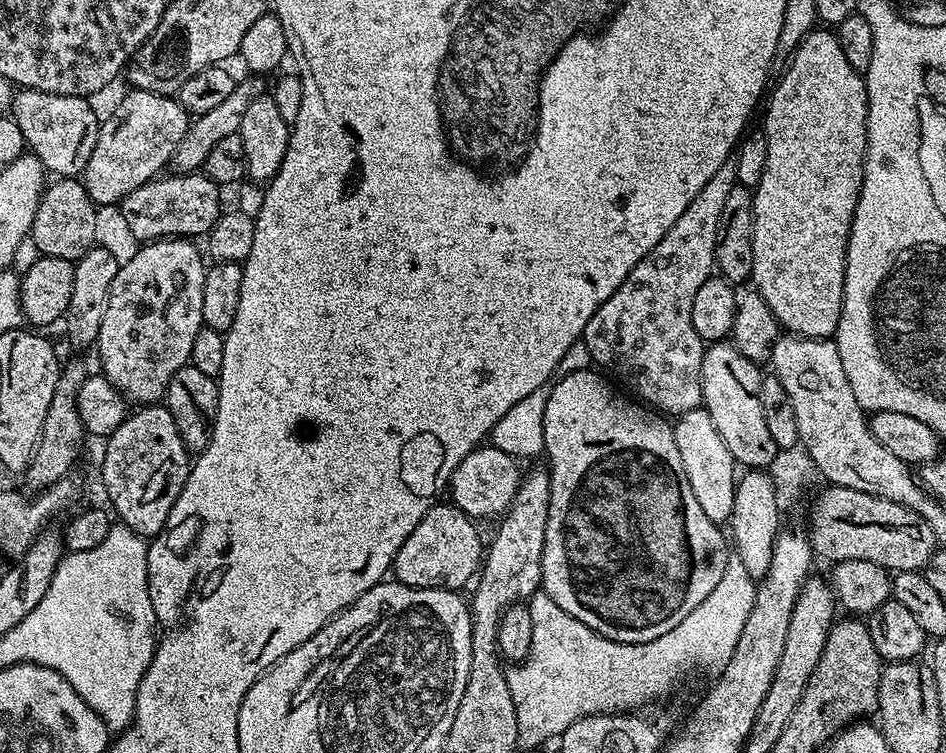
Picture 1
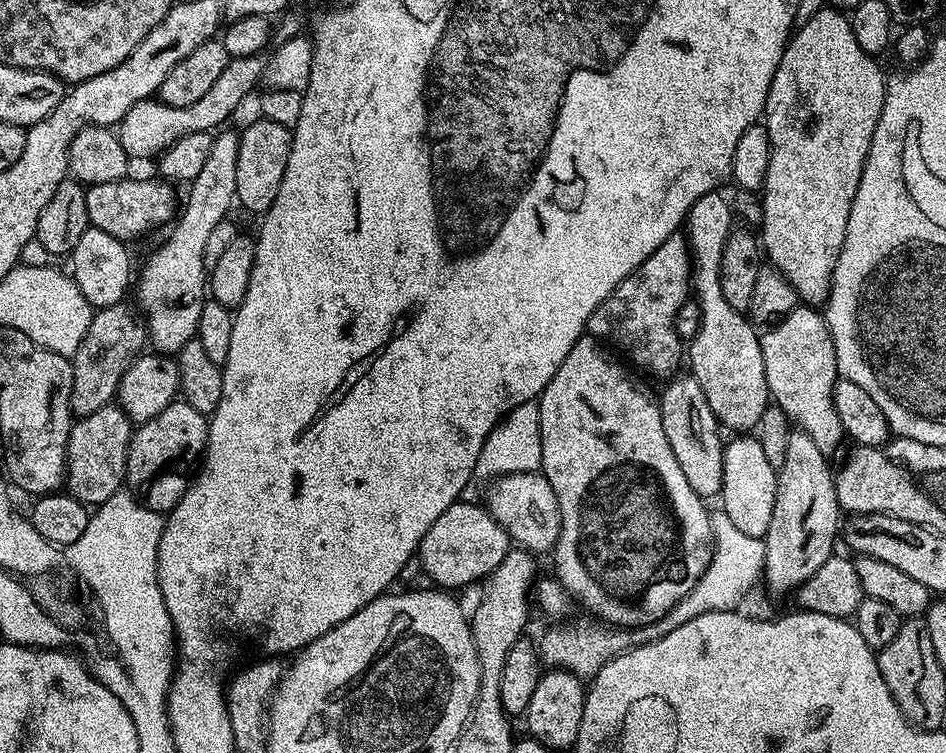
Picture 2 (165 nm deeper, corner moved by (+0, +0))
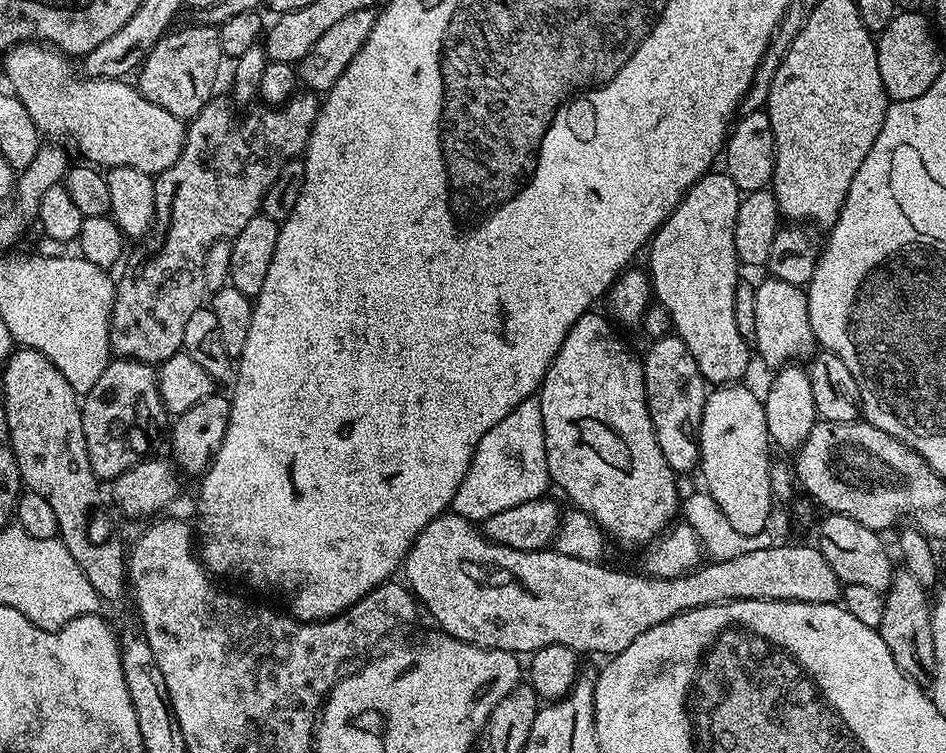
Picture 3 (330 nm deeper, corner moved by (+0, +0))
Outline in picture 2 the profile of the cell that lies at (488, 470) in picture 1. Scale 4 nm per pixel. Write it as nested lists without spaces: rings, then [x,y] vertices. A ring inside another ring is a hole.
[[[543,471],[523,472],[498,476],[487,485],[489,514],[508,531],[509,537],[527,552],[551,553],[556,547],[562,518],[558,498],[554,498],[554,486],[544,477]]]

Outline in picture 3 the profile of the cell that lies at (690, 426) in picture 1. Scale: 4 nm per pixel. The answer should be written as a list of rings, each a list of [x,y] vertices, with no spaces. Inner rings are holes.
[[[673,334],[647,346],[648,353],[642,356],[644,393],[662,458],[666,458],[677,474],[695,473],[700,462],[700,423],[709,393],[704,375],[698,370],[698,362],[694,362],[694,354],[690,354],[679,336]]]

